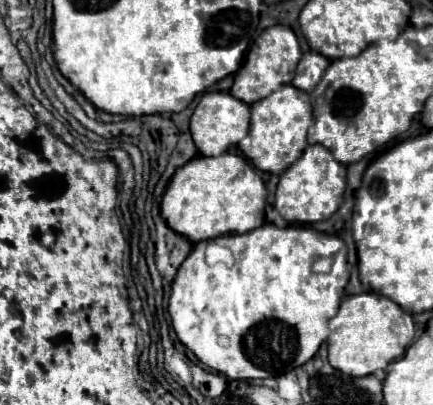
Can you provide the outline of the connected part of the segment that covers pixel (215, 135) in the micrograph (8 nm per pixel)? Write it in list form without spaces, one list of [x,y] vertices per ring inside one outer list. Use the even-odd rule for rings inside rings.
[[[207,92],[199,100],[193,116],[191,116],[191,136],[193,142],[203,156],[219,156],[229,146],[237,144],[247,136],[249,130],[249,104],[239,102],[229,92]]]

